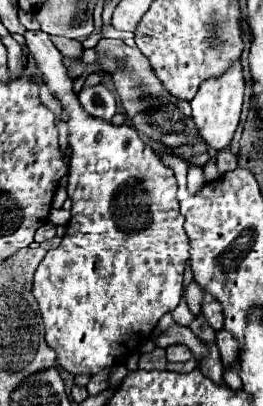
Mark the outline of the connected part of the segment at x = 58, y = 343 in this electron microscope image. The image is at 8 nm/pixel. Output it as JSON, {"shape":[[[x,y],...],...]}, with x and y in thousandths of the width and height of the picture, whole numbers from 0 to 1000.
{"shape":[[[95,76],[87,91],[141,150],[148,175],[163,180],[163,200],[217,234],[240,268],[262,273],[255,313],[270,362],[255,461],[255,480],[278,495],[270,544],[255,549],[232,603],[186,613],[163,648],[141,658],[125,727],[163,781],[171,840],[217,869],[217,894],[270,924],[361,924],[430,899],[445,884],[475,879],[490,860],[506,869],[529,850],[544,850],[597,805],[597,791],[681,751],[696,717],[696,667],[726,608],[696,564],[703,539],[665,485],[673,441],[650,416],[635,416],[612,392],[589,387],[589,372],[529,342],[506,313],[437,313],[430,303],[346,288],[316,273],[278,224],[278,200],[262,195],[232,150],[232,131],[171,76]]]}

